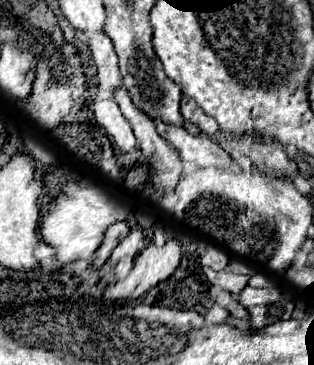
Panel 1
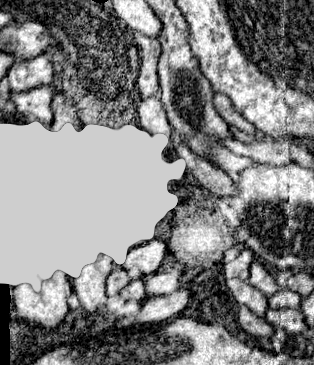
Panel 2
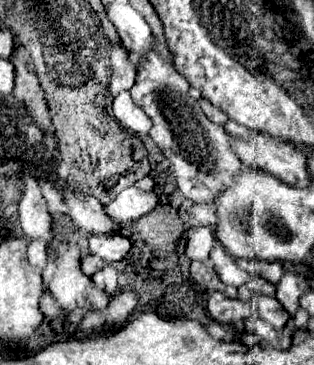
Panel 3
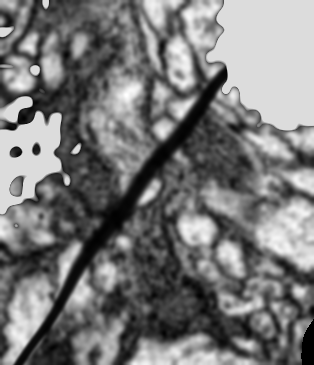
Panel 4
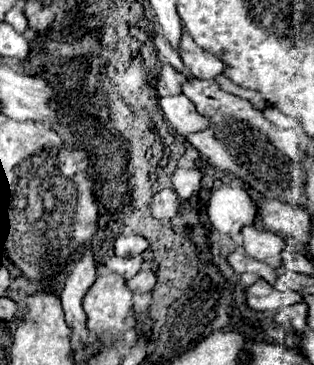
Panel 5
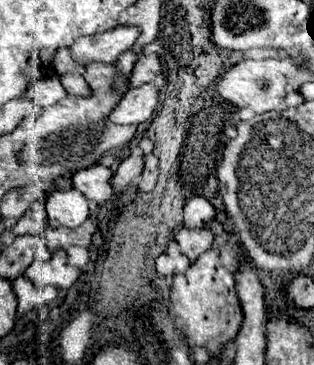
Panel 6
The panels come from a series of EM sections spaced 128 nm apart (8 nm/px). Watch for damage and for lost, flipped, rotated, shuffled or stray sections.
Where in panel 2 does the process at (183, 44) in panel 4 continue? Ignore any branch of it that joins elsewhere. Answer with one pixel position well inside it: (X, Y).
(137, 14)

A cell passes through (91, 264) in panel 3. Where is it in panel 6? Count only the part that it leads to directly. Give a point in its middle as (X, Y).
(192, 243)

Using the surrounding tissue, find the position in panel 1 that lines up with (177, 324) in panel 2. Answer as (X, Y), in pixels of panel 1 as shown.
(147, 318)

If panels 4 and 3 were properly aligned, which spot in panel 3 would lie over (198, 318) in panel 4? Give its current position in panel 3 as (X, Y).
(196, 321)

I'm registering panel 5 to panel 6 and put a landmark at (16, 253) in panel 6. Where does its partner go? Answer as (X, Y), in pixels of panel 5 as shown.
(312, 284)

